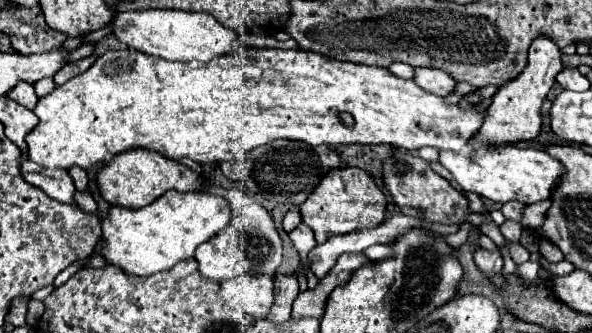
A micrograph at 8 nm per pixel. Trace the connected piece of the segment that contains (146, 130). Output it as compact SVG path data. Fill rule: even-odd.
M242 48L242 52L230 52L224 56L214 56L210 62L166 62L164 58L154 58L136 50L110 50L80 76L72 78L64 86L54 88L52 94L44 96L38 100L38 106L34 108L36 116L40 118L38 126L26 136L28 144L28 160L44 166L44 168L70 168L78 164L80 168L90 168L98 162L110 162L116 154L130 150L130 148L150 148L154 152L160 152L162 156L170 160L180 160L180 158L192 158L200 164L210 164L210 162L224 162L224 160L242 160L252 148L264 146L272 140L298 140L306 142L310 146L326 144L326 146L340 146L340 144L388 144L388 146L398 146L406 150L420 150L424 146L436 146L440 150L458 150L464 146L472 134L482 126L486 110L462 110L458 104L450 104L440 96L434 96L430 92L424 92L414 80L402 80L390 74L388 68L380 66L366 66L366 64L354 64L354 62L340 62L334 58L326 58L316 52L306 52L306 50L272 50L272 48ZM340 112L350 112L354 118L352 126L342 124Z

